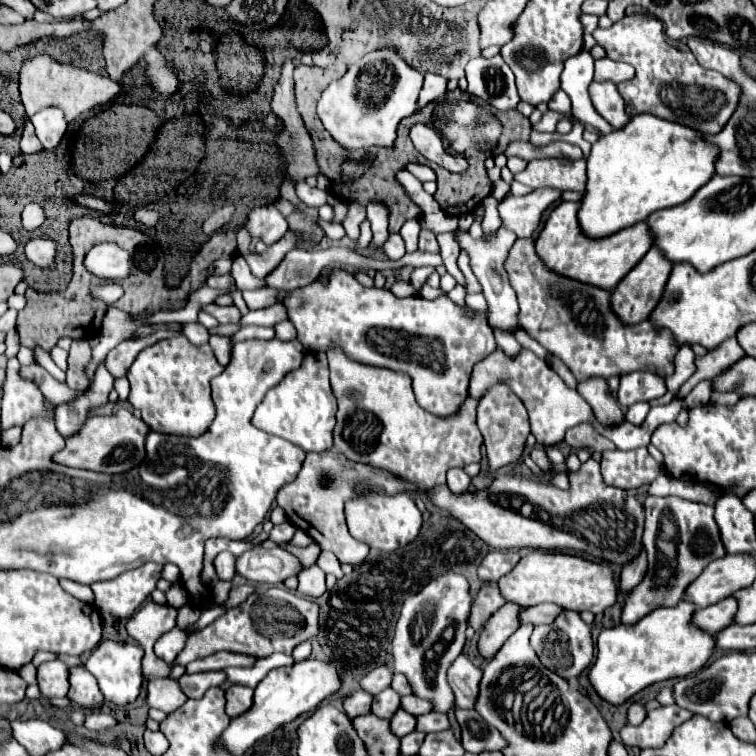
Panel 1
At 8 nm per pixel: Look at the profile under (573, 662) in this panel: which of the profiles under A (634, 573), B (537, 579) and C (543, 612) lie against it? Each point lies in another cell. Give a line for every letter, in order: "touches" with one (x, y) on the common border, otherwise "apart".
A: apart
B: touches (572, 610)
C: touches (551, 622)

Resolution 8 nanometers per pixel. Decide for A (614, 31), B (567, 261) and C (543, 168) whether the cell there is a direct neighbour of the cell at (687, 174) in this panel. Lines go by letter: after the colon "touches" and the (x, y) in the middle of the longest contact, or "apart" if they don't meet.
A: touches (671, 121)
B: touches (607, 234)
C: touches (585, 174)

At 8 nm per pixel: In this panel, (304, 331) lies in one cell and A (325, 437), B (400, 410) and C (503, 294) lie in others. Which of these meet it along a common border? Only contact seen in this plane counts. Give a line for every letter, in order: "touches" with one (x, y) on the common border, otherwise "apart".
A: touches (317, 351)
B: touches (402, 372)
C: touches (488, 321)

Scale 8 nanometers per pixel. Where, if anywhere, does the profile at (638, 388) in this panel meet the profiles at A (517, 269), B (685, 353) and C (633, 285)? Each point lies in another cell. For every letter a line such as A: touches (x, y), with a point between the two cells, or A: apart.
A: touches (642, 371)
B: touches (665, 385)
C: apart

